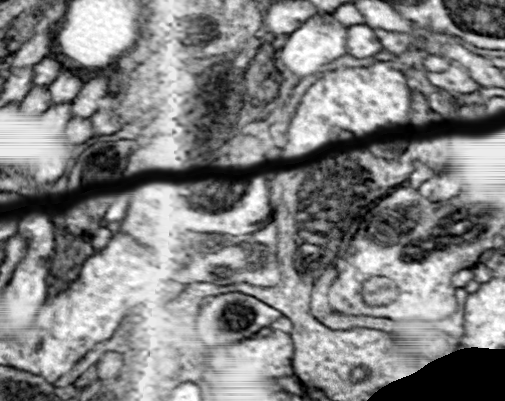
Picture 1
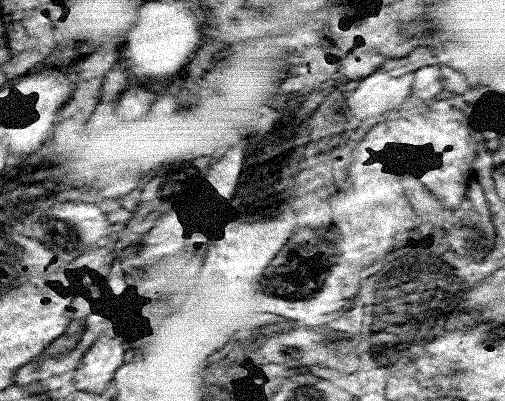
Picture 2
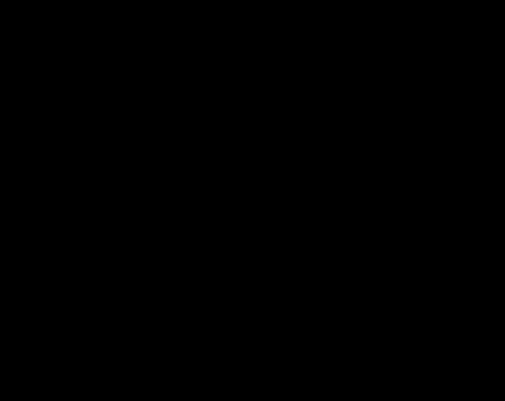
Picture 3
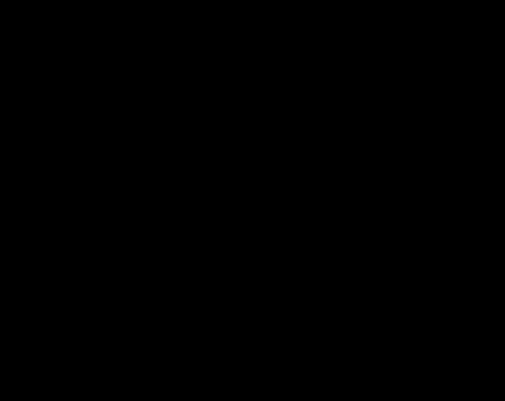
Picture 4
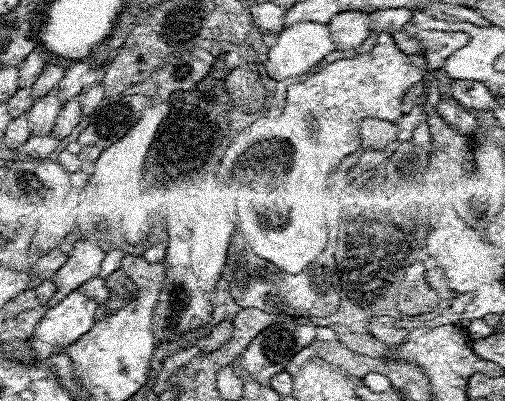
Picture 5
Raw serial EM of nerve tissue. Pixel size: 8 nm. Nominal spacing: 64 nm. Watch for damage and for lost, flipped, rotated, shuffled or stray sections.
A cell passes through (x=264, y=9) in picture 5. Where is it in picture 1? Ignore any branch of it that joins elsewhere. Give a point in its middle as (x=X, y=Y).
(x=283, y=16)

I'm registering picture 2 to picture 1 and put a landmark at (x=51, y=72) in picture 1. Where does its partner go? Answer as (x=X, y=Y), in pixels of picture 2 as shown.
(x=121, y=80)

